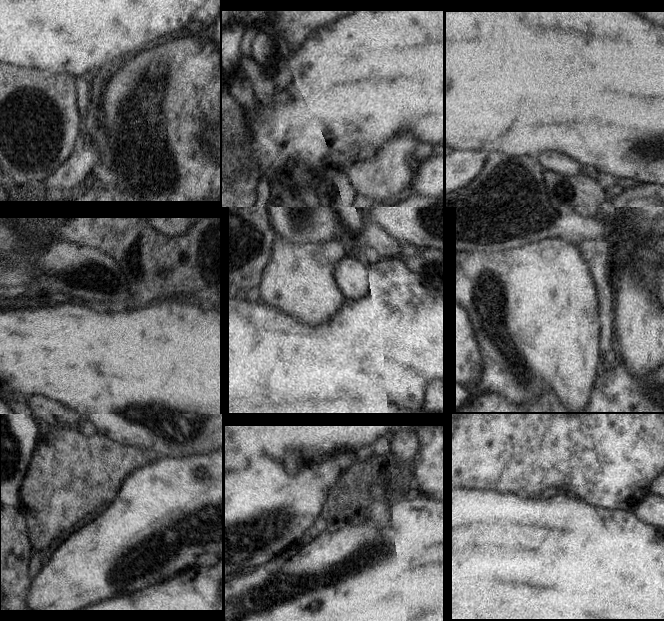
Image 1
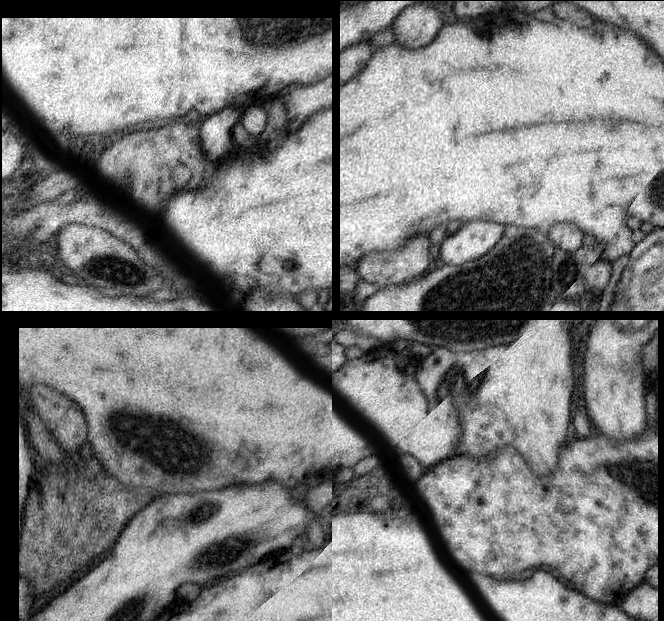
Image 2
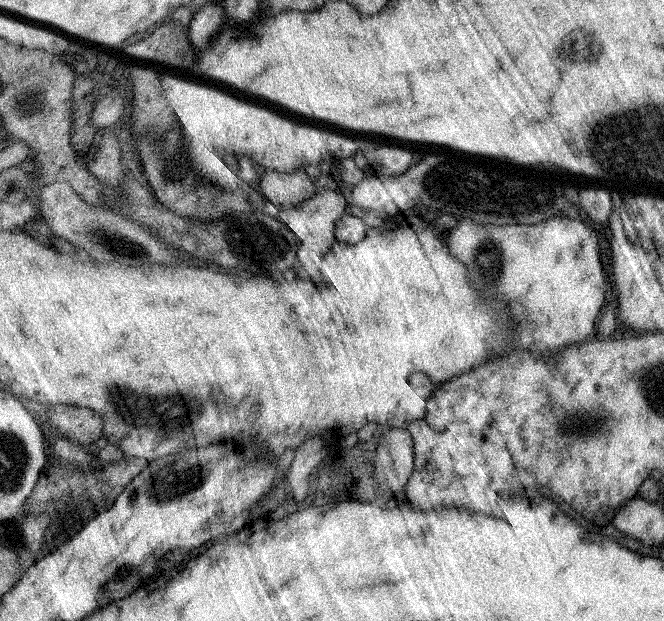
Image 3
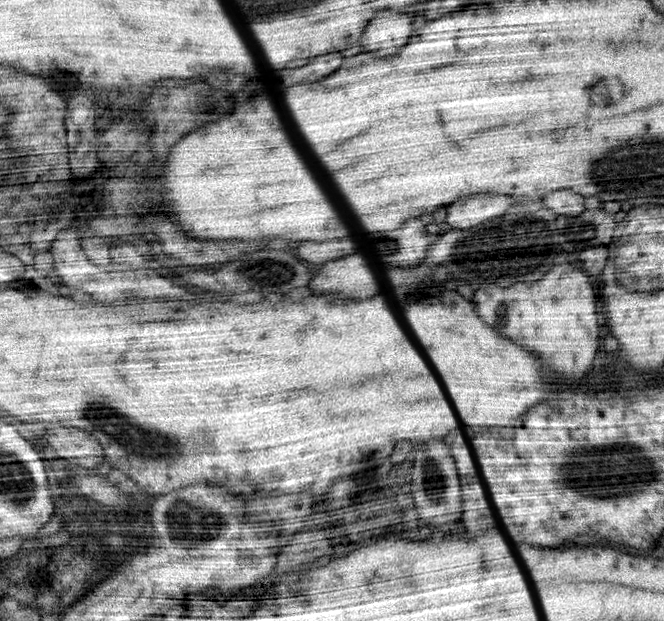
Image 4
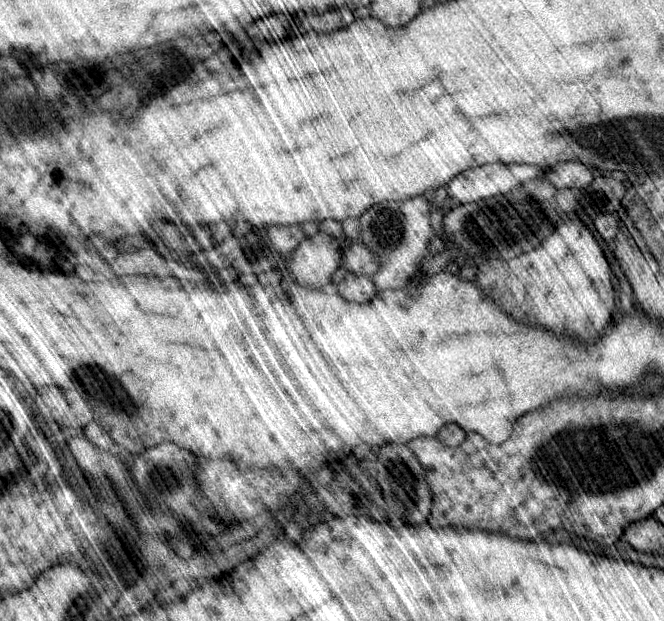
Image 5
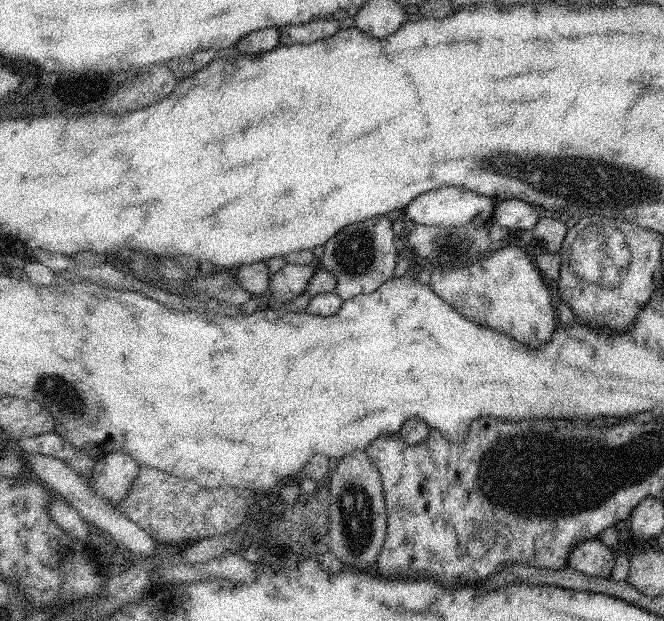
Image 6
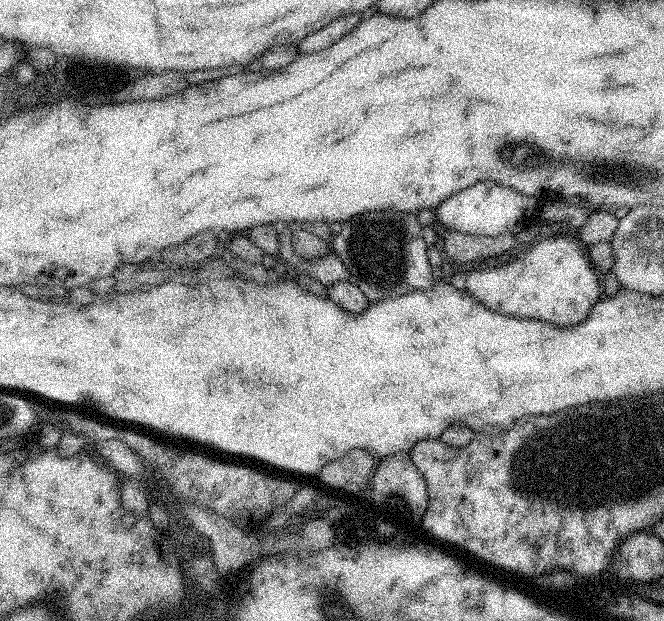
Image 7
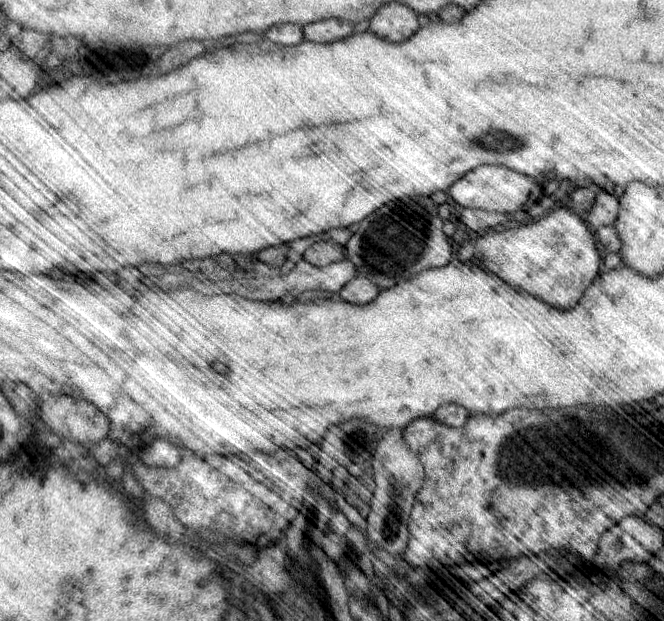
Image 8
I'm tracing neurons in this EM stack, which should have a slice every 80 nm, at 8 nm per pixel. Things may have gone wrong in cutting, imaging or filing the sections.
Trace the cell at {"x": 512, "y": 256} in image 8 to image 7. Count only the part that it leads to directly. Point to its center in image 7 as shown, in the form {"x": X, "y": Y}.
{"x": 550, "y": 282}

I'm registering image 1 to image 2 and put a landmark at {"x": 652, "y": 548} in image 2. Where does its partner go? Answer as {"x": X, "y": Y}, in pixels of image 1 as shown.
{"x": 662, "y": 459}

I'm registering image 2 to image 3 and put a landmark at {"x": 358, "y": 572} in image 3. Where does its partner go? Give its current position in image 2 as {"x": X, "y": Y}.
{"x": 374, "y": 588}

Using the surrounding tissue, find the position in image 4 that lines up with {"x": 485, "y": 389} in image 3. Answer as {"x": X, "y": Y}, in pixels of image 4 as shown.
{"x": 513, "y": 436}

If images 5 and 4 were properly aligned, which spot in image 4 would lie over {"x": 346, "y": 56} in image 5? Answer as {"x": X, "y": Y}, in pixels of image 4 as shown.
{"x": 334, "y": 101}

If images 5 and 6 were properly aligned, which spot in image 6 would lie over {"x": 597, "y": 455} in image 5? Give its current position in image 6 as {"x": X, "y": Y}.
{"x": 550, "y": 470}

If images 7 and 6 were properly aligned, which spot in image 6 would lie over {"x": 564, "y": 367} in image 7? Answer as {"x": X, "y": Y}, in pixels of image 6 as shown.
{"x": 522, "y": 378}

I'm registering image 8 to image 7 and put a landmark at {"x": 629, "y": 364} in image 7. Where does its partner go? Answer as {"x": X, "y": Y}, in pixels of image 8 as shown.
{"x": 620, "y": 364}

